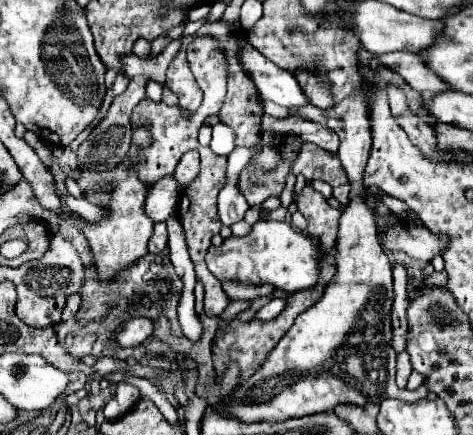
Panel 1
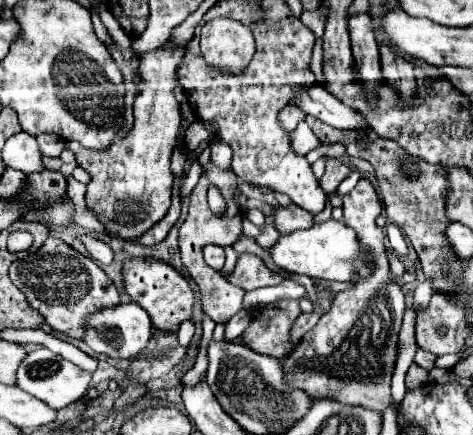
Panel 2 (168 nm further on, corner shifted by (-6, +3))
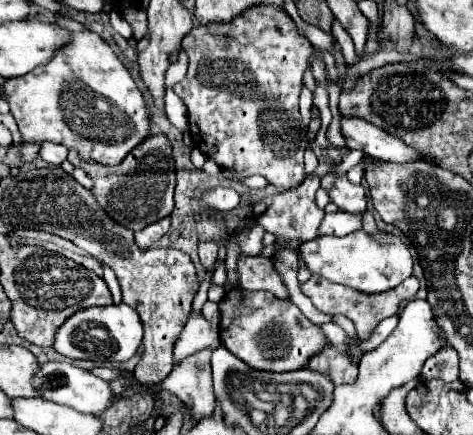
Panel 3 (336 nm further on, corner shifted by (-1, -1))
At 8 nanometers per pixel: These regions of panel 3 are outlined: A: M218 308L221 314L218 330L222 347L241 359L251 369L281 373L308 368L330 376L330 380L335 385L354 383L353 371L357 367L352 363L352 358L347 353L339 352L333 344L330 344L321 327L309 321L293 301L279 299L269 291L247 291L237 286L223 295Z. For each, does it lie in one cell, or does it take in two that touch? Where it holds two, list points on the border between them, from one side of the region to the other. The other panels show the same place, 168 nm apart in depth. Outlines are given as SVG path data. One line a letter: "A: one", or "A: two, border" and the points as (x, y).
A: two, border (330, 344), (314, 354), (306, 364), (307, 367)

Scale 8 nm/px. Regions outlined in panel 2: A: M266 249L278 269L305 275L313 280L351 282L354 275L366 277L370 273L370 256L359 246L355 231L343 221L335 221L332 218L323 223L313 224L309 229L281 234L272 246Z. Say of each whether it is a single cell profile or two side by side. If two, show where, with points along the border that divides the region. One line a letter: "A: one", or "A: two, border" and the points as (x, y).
A: one

